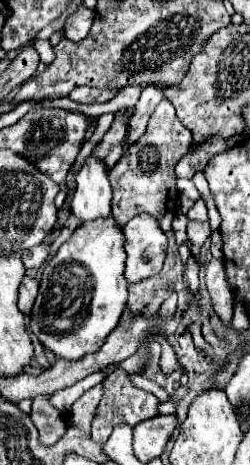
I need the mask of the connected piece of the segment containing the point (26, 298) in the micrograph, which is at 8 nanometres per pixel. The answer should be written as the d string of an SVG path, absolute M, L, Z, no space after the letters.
M27 275L23 277L23 281L21 281L21 285L19 285L19 309L21 309L23 315L29 315L29 313L31 313L33 301L35 301L35 297L37 297L37 287L39 287L37 279L27 277Z

